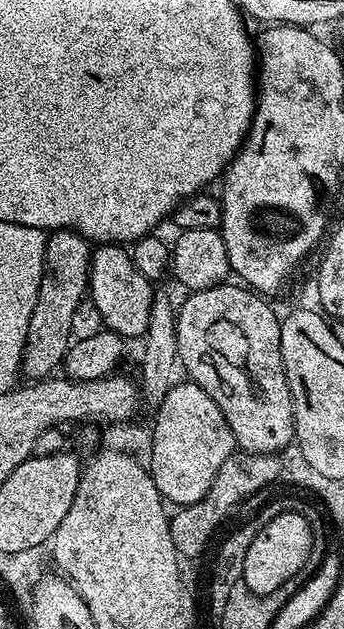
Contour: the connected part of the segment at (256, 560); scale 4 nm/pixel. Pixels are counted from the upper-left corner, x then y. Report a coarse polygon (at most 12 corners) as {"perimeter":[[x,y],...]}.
{"perimeter":[[285,511],[252,537],[244,585],[267,595],[295,577],[313,531]]}

